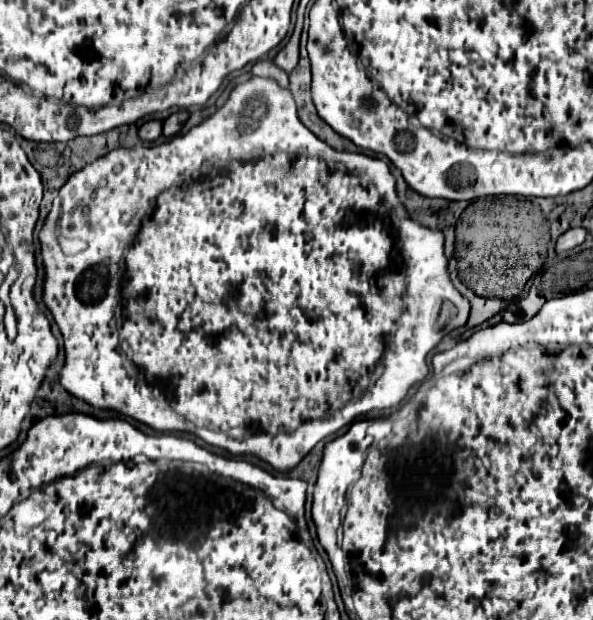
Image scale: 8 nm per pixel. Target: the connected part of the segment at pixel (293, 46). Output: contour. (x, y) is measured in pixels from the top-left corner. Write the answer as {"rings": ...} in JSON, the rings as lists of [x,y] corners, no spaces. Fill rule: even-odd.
{"rings":[[[297,27],[289,39],[289,43],[277,53],[277,57],[273,59],[277,67],[281,67],[285,73],[293,71],[299,63],[299,35],[301,35],[301,27]]]}

